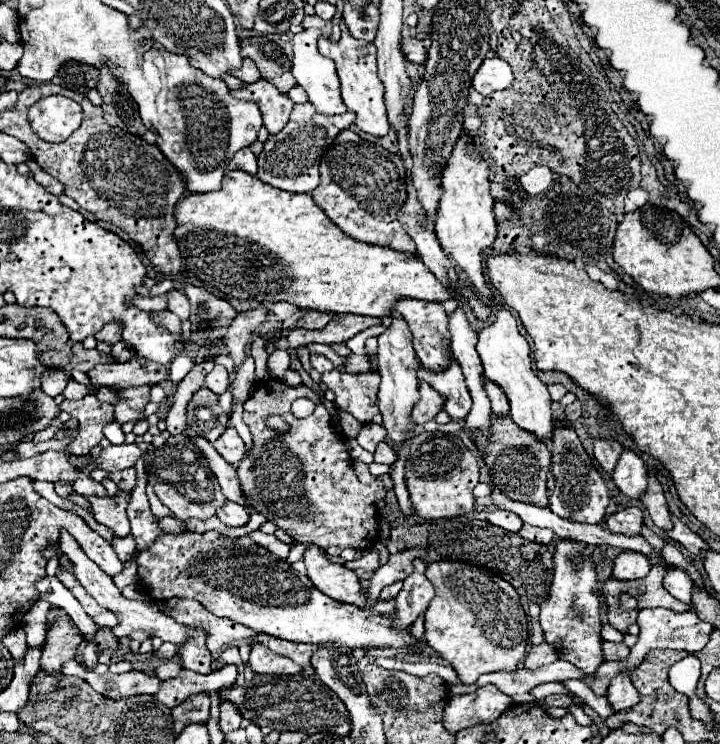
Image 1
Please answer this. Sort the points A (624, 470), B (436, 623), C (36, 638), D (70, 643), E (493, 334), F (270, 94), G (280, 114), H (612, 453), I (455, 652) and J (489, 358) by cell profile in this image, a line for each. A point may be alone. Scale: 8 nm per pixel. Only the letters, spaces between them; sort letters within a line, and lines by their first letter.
A
B I
C
D
E J
F G
H

